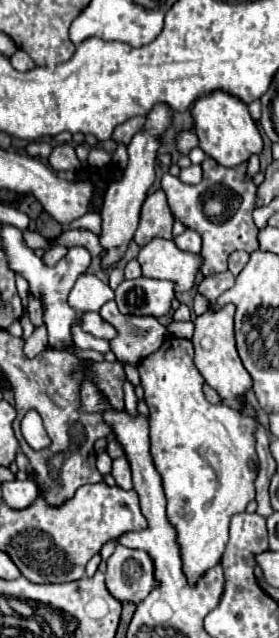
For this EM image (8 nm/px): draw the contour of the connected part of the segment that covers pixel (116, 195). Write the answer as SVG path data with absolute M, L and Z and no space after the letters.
M158 104L158 108L154 108L154 112L148 114L146 126L142 132L138 132L132 142L128 144L128 168L124 170L124 178L118 180L116 184L110 184L106 194L104 194L104 204L100 210L102 216L102 232L100 232L100 244L104 248L102 252L102 268L110 268L114 266L126 252L136 226L138 226L138 218L140 218L140 206L148 194L148 188L154 182L154 164L156 164L156 150L158 150L158 134L162 134L168 124L172 120L172 112L170 108L162 108L162 104Z

